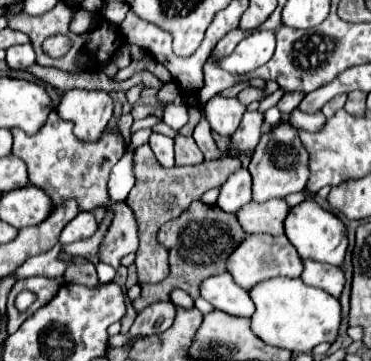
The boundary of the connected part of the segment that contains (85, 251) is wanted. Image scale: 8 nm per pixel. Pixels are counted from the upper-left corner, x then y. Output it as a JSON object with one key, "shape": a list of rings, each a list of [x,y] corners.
{"shape":[[[107,209],[107,217],[105,217],[105,221],[103,221],[103,223],[99,223],[99,229],[97,229],[97,233],[95,233],[93,237],[85,239],[85,241],[79,241],[79,243],[63,245],[63,247],[61,247],[61,253],[63,253],[63,255],[83,255],[83,257],[87,257],[91,263],[99,263],[99,259],[95,257],[95,253],[97,253],[97,251],[95,251],[95,247],[101,243],[103,233],[107,231],[107,227],[109,227],[111,219],[113,219],[113,215],[111,215],[111,211]]]}

